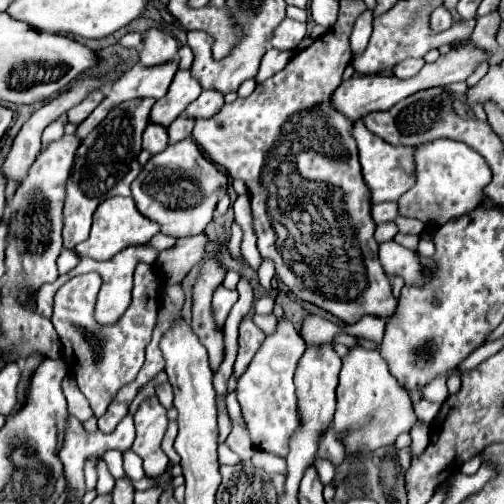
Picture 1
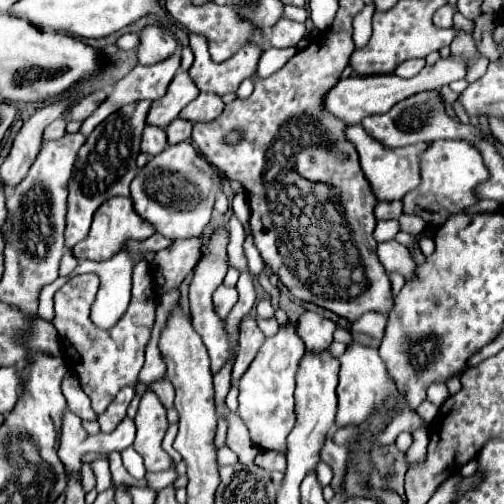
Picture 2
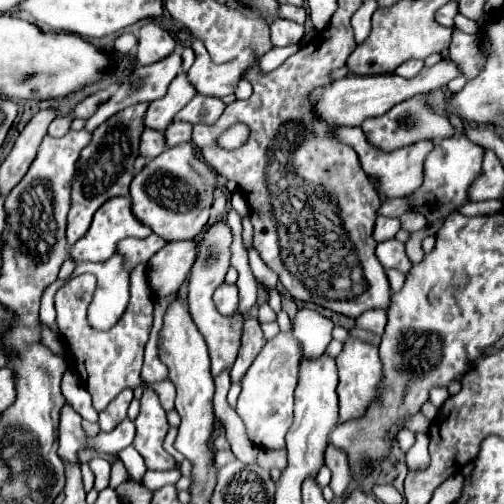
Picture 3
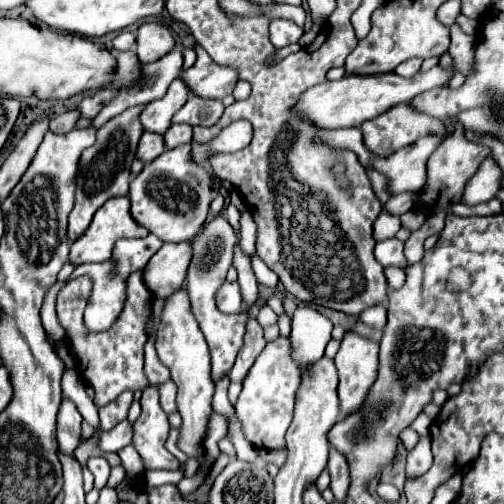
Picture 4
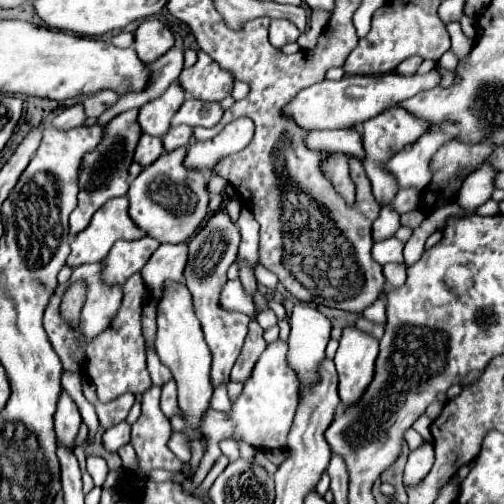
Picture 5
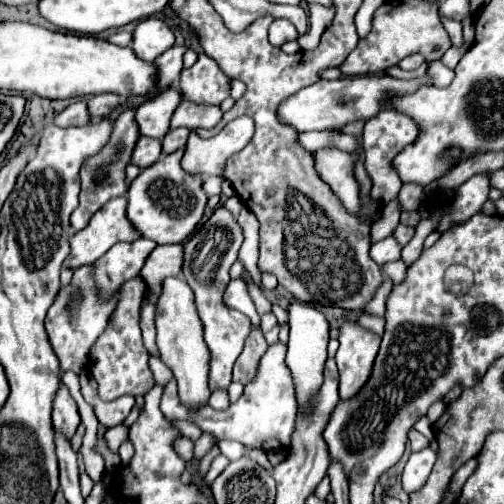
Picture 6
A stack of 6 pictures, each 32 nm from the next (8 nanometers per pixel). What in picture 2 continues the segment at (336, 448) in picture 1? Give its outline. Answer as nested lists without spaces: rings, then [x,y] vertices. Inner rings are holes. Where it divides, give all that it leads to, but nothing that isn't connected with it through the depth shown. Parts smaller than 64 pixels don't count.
[[[332,436],[326,438],[322,450],[320,450],[320,458],[332,466],[334,470],[334,478],[332,478],[332,488],[338,492],[342,488],[344,482],[344,474],[346,474],[346,464],[348,464],[348,450],[346,446],[340,446],[332,440]]]

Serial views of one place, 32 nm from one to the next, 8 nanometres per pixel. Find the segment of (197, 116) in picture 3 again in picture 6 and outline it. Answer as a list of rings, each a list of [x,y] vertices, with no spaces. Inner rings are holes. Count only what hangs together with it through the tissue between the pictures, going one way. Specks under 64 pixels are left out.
[[[182,100],[178,110],[172,116],[172,126],[188,126],[188,128],[214,128],[222,118],[220,106],[210,104],[192,104],[192,100]]]

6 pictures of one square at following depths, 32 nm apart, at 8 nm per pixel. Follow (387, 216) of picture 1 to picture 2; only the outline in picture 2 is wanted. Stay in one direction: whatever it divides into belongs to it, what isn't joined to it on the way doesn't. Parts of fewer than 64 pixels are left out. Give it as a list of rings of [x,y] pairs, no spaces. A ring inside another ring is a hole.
[[[378,202],[376,208],[374,208],[374,216],[376,220],[394,220],[398,218],[402,212],[400,212],[400,202]]]

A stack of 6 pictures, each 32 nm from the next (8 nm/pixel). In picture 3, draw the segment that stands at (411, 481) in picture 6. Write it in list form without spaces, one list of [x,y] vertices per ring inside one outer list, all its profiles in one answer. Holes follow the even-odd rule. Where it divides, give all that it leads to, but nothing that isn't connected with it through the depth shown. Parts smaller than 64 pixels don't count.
[[[416,432],[414,446],[406,452],[408,458],[408,470],[420,470],[428,464],[428,436]]]

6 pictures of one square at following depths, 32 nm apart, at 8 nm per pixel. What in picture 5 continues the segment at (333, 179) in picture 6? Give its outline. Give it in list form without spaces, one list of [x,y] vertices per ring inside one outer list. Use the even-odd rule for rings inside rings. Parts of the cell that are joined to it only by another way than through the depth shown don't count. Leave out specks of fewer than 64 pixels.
[[[336,152],[328,154],[328,158],[324,160],[324,172],[328,174],[328,178],[332,180],[332,184],[336,186],[336,190],[338,190],[346,200],[350,200],[350,204],[352,204],[352,200],[354,200],[354,184],[352,184],[350,174],[348,174],[348,162],[346,162],[346,156],[336,154]]]

